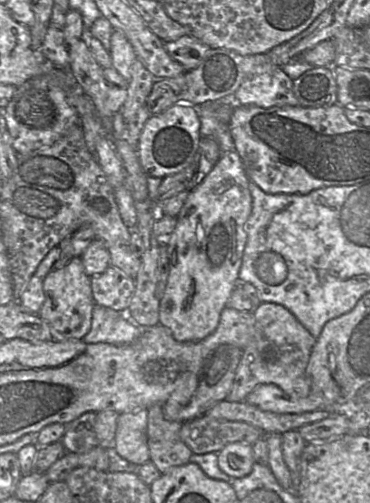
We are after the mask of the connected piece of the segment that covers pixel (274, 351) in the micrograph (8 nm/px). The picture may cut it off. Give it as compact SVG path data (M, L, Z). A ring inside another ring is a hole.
M261 302L253 310L262 340L250 342L243 350L234 382L226 400L243 402L261 384L275 384L292 398L304 398L311 393L311 380L306 368L316 339L284 306ZM265 346L269 353L264 353Z

